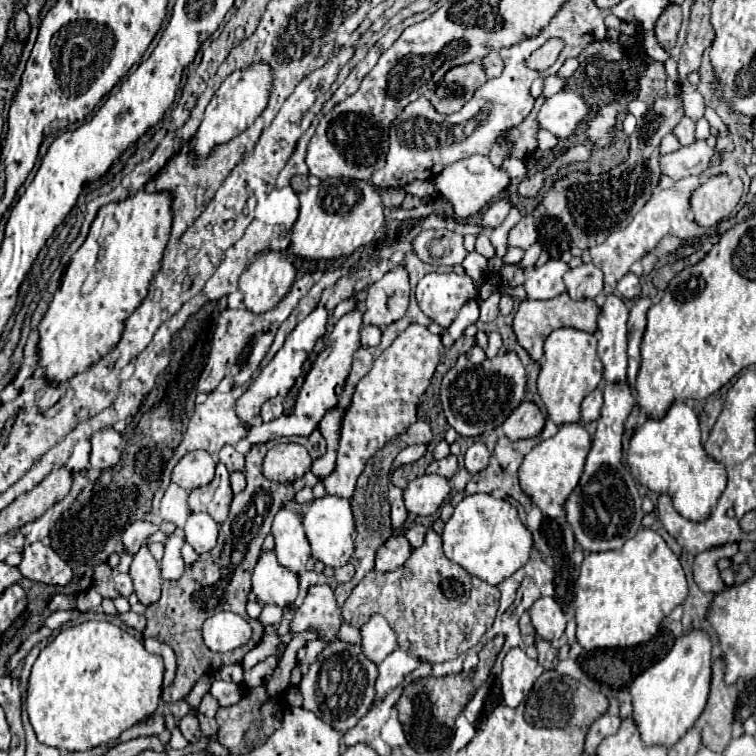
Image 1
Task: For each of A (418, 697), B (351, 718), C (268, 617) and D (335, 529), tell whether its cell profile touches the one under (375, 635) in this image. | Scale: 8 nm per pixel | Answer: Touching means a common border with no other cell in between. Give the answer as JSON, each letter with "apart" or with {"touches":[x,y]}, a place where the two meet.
{"A":"apart","B":{"touches":[367,656]},"C":"apart","D":"apart"}

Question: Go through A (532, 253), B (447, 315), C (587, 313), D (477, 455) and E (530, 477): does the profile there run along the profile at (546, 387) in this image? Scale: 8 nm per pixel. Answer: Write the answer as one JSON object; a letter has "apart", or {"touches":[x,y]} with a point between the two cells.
{"A":"apart","B":"apart","C":{"touches":[561,328]},"D":"apart","E":{"touches":[569,423]}}

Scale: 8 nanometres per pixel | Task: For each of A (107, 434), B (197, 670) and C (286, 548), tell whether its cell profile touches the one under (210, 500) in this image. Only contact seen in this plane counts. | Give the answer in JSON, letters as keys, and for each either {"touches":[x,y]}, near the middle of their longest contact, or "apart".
{"A":"apart","B":{"touches":[228,511]},"C":"apart"}

